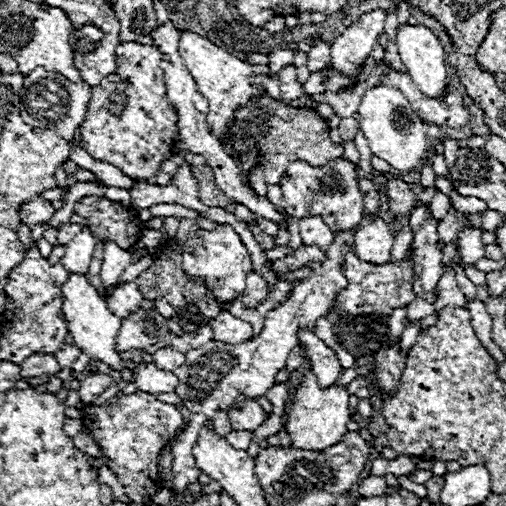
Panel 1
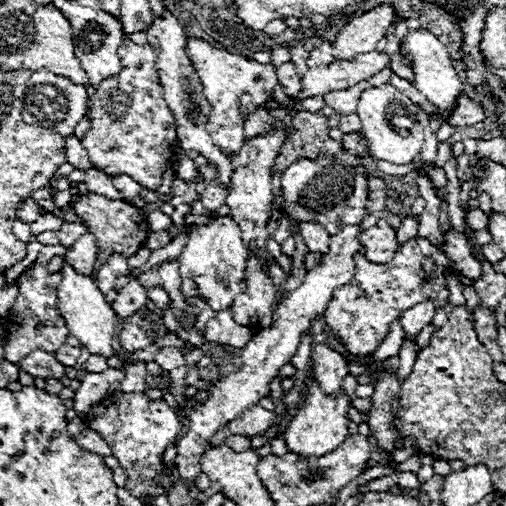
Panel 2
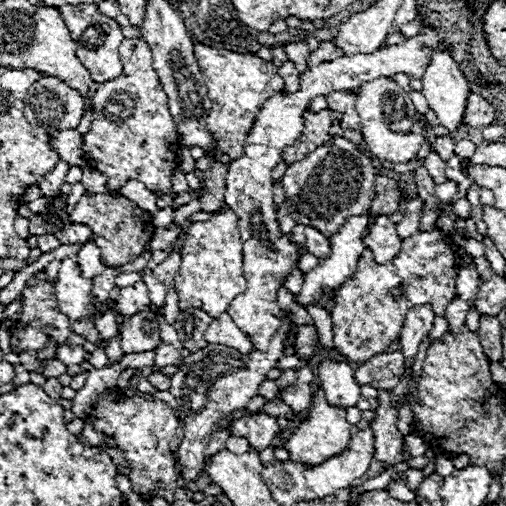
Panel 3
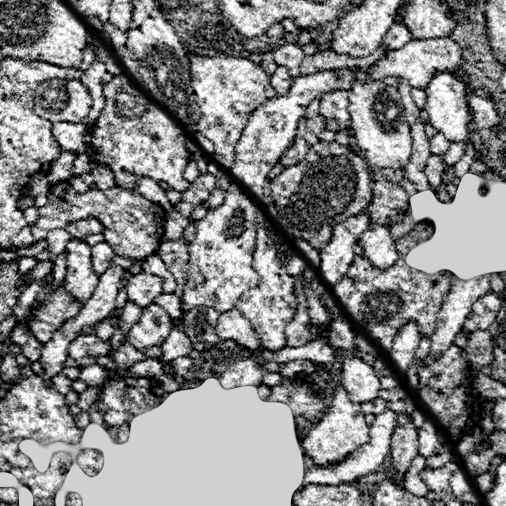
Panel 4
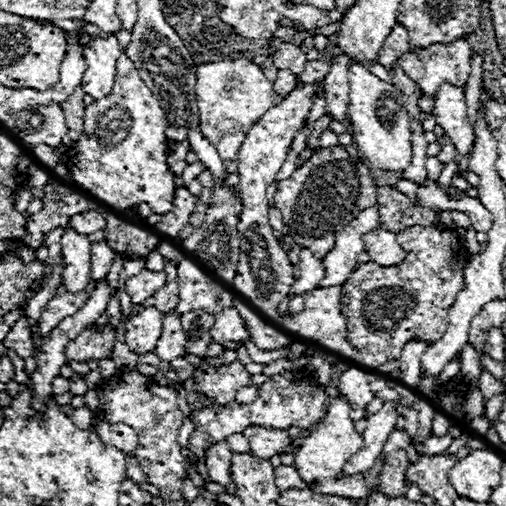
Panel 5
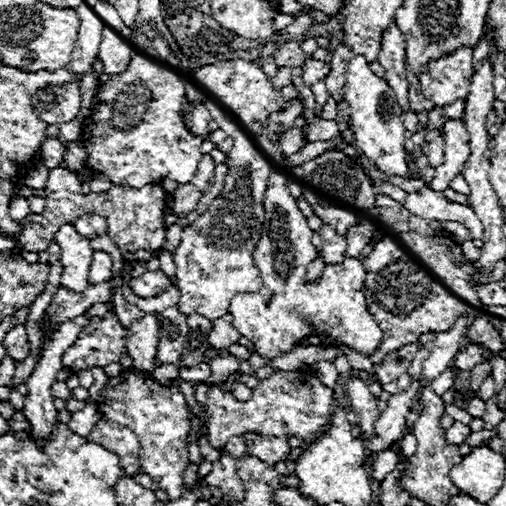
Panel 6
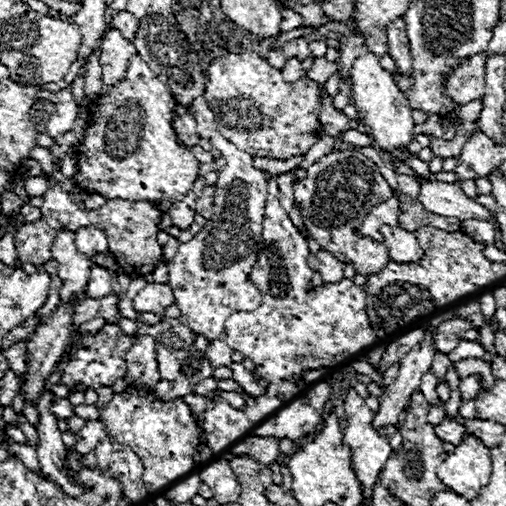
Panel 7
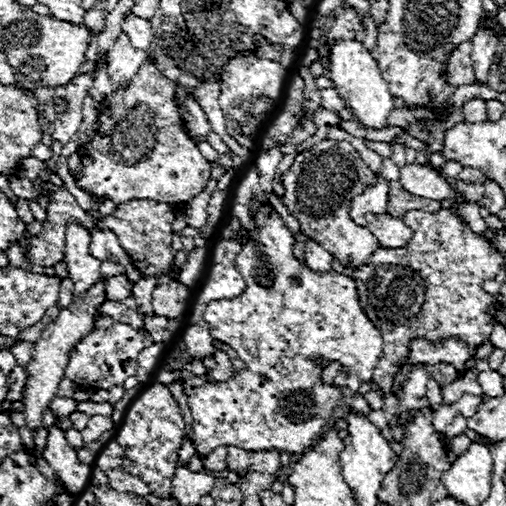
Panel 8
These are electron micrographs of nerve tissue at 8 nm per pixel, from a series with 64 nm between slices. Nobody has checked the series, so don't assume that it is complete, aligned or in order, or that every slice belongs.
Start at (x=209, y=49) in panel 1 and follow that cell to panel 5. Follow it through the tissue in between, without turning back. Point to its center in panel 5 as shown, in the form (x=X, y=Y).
(x=232, y=95)

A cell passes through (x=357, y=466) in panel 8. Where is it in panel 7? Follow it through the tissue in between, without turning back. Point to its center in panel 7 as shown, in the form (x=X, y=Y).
(x=370, y=449)

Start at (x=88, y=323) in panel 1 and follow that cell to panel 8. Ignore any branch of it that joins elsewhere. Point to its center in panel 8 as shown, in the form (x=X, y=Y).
(x=85, y=268)

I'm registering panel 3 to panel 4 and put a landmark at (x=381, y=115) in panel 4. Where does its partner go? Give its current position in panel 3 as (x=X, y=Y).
(x=388, y=110)

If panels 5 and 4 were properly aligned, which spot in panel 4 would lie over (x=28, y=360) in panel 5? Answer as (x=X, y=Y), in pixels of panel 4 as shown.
(x=31, y=361)

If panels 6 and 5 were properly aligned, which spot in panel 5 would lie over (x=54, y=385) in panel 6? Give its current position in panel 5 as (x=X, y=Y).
(x=56, y=382)

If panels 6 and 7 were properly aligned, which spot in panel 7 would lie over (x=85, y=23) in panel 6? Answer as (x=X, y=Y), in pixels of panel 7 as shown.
(x=82, y=34)

